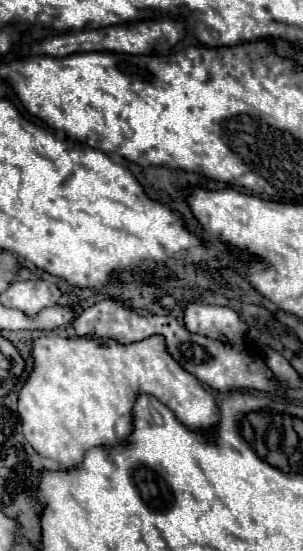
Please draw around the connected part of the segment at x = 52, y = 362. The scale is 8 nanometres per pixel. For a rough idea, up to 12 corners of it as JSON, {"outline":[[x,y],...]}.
{"outline":[[162,335],[32,339],[22,433],[62,469],[132,431],[140,393],[190,429],[212,393]]}

